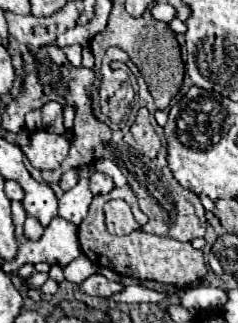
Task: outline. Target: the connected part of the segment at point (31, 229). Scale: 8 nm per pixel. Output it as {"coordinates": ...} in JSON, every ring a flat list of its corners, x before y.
{"coordinates":[[27,218,25,220,25,236,31,240,31,236,43,236,43,232,45,232,45,228,43,226,39,226,39,220,37,218]]}

